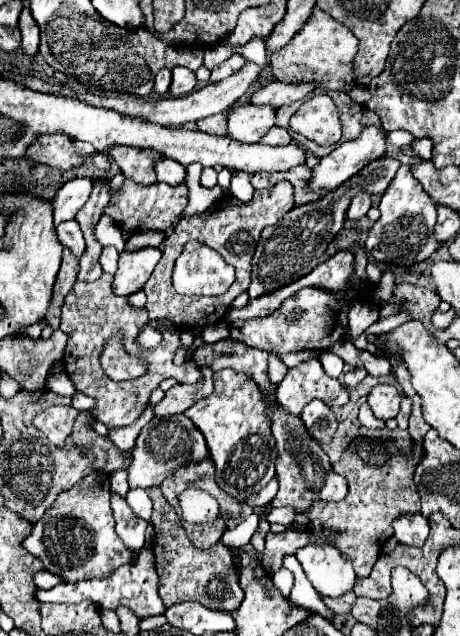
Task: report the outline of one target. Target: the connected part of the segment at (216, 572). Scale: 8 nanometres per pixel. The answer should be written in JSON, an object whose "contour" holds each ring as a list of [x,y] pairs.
{"contour":[[[160,486],[156,488],[146,488],[152,504],[154,504],[154,514],[152,514],[152,524],[156,530],[154,542],[152,542],[152,550],[154,550],[154,568],[158,572],[158,594],[164,600],[166,608],[170,608],[172,604],[178,602],[186,602],[186,600],[196,600],[202,606],[208,608],[216,608],[216,610],[238,610],[244,592],[238,584],[238,572],[234,568],[234,560],[232,560],[232,552],[228,546],[224,544],[214,544],[208,550],[198,550],[186,530],[182,528],[182,518],[176,514],[176,510],[168,504],[168,500],[164,498]]]}

